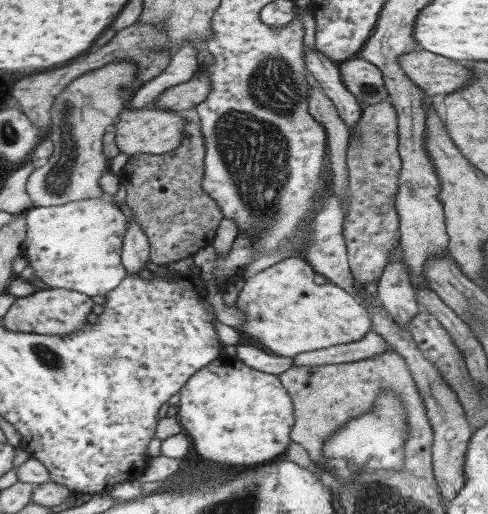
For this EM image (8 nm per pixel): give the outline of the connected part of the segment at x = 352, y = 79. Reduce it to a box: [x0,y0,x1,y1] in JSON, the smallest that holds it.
[339,58,388,105]

